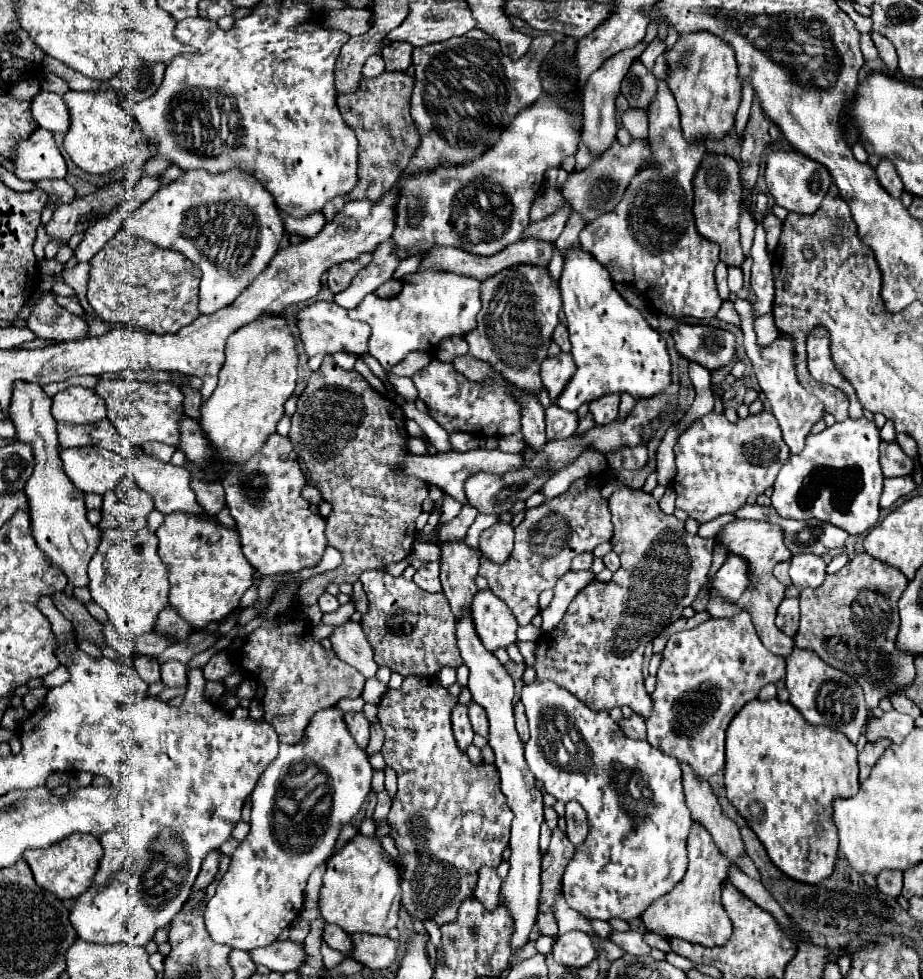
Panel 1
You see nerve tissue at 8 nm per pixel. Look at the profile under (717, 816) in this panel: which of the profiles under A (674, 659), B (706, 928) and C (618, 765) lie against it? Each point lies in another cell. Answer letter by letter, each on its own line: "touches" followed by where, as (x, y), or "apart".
A: touches (694, 772)
B: touches (713, 840)
C: touches (684, 793)

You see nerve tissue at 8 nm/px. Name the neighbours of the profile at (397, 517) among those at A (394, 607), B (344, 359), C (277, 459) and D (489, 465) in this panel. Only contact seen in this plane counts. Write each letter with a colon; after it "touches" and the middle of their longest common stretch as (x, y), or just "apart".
A: touches (370, 569)
B: touches (337, 364)
C: touches (298, 459)
D: touches (408, 473)

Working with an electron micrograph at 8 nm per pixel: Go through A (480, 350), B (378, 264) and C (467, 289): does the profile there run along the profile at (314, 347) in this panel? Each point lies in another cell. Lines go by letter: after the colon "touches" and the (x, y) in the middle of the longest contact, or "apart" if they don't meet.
A: apart
B: touches (340, 305)
C: touches (364, 322)

